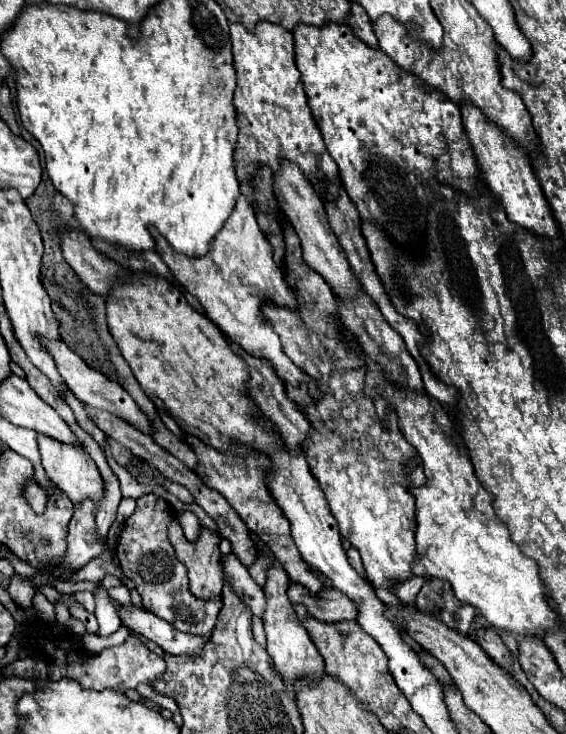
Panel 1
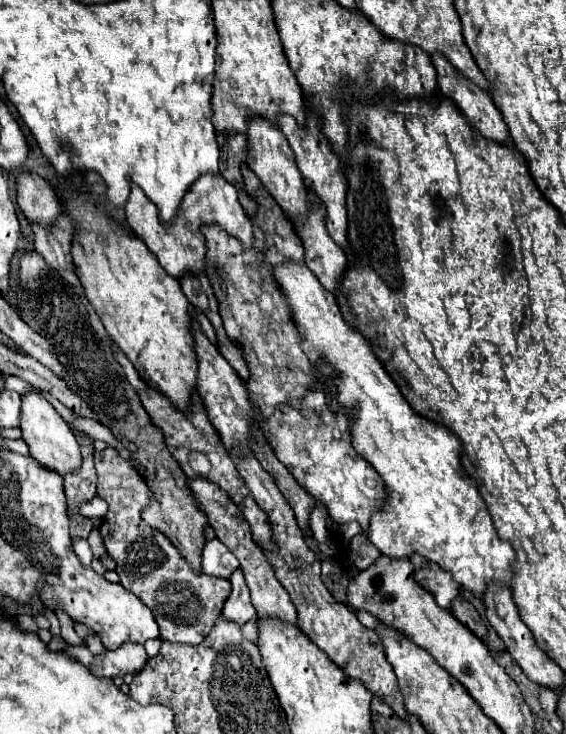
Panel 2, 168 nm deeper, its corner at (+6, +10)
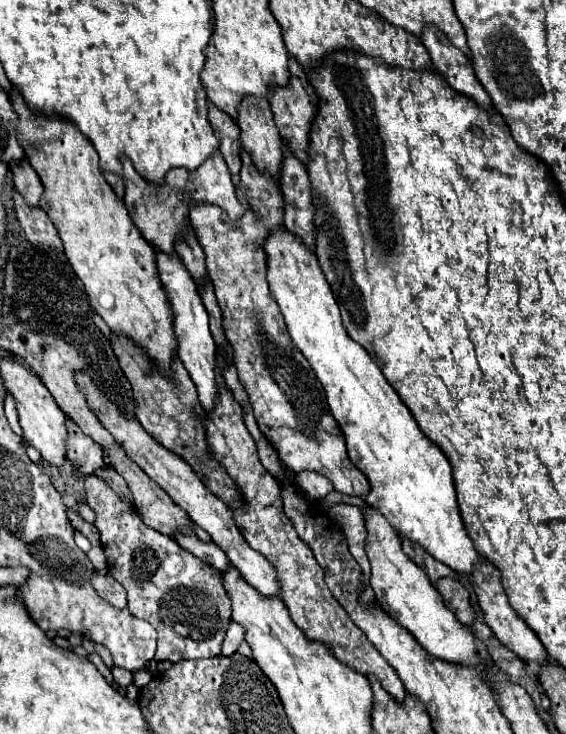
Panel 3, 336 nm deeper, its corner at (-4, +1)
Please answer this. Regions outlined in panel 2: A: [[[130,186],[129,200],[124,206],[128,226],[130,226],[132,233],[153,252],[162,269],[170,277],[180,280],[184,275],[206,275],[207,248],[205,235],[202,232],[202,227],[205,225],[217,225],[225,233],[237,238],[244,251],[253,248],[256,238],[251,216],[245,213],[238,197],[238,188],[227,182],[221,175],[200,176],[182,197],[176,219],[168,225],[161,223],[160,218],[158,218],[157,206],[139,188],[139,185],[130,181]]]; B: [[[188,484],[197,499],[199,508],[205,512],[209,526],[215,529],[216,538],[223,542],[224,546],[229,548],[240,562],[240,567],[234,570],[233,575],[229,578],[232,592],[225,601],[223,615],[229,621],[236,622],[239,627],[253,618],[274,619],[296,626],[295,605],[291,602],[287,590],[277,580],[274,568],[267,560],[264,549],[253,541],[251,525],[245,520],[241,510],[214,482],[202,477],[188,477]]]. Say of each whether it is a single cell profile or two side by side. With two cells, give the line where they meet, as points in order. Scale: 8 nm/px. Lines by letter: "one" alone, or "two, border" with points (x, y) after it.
A: one
B: two, border (240, 567), (249, 592), (256, 617)

